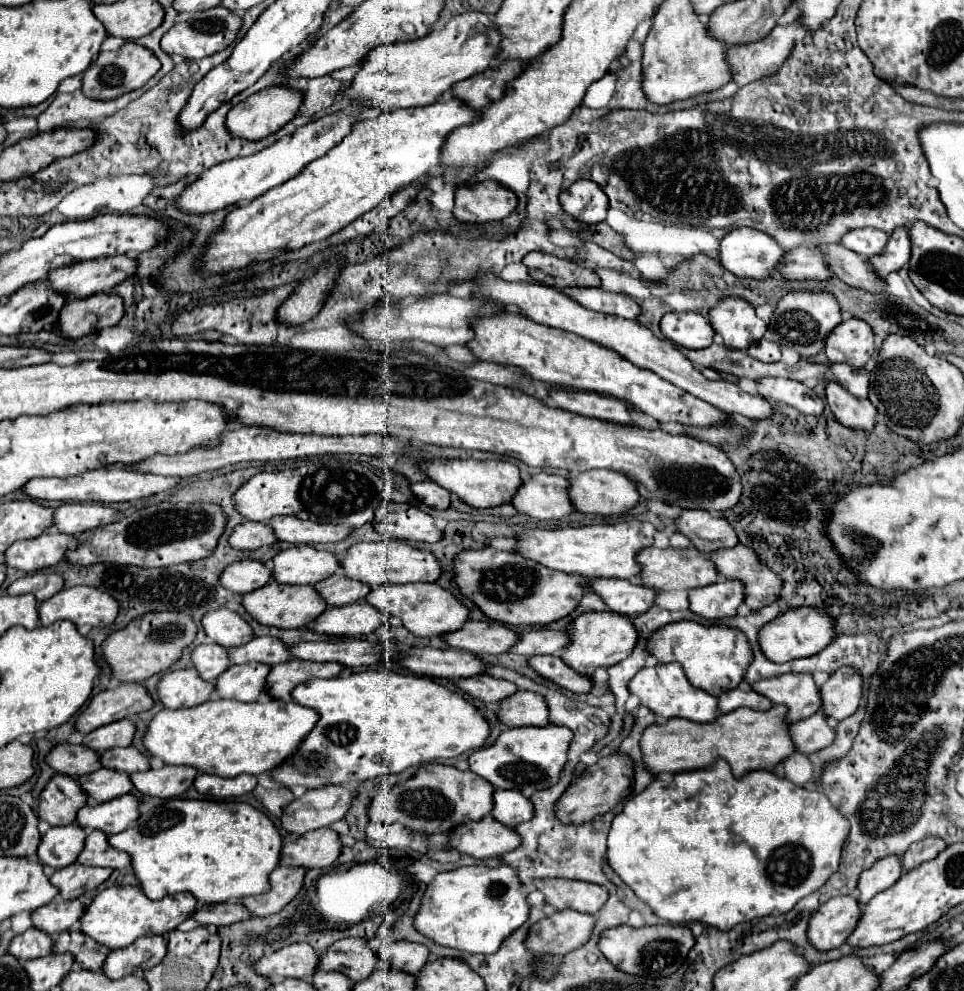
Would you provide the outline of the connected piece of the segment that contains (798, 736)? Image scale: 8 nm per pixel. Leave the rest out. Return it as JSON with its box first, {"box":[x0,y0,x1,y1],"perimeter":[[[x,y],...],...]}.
{"box":[791,712,837,754],"perimeter":[[[817,712],[811,718],[805,718],[801,722],[791,724],[791,736],[799,752],[813,754],[829,744],[833,744],[833,738],[837,736],[837,730],[829,724],[825,714]]]}

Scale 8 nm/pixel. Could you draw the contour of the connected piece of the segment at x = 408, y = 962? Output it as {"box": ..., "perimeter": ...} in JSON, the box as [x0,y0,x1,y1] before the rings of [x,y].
{"box":[379,942,429,974],"perimeter":[[[393,942],[379,948],[379,956],[385,964],[395,970],[403,970],[409,974],[419,974],[421,968],[429,960],[429,948],[417,942]]]}

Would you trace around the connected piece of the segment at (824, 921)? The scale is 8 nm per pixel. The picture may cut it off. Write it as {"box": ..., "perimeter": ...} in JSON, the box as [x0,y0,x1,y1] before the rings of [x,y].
{"box":[809,896,861,950],"perimeter":[[[837,896],[825,902],[809,922],[809,940],[819,950],[839,948],[861,918],[861,904],[853,896]]]}

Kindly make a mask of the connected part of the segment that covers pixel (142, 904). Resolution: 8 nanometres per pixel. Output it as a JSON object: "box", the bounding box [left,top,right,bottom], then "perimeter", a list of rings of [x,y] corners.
{"box":[81,886,197,950],"perimeter":[[[111,886],[95,896],[95,900],[89,904],[81,918],[81,930],[97,940],[99,944],[117,950],[129,946],[139,936],[147,934],[169,934],[175,930],[183,920],[193,916],[193,910],[197,910],[197,898],[193,894],[171,894],[157,902],[151,898],[145,898],[141,894],[141,888],[137,886]]]}

